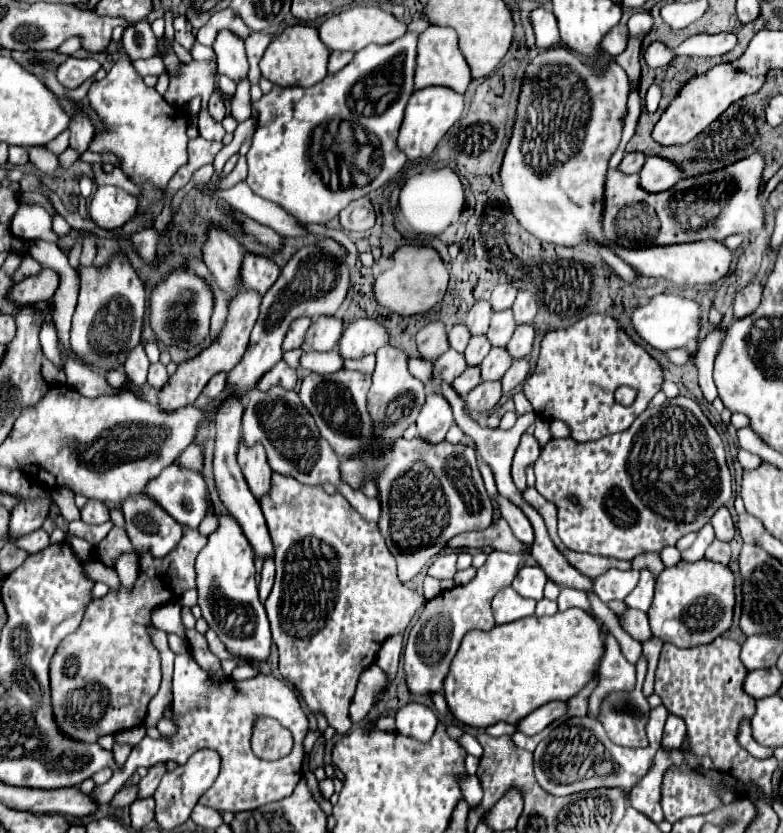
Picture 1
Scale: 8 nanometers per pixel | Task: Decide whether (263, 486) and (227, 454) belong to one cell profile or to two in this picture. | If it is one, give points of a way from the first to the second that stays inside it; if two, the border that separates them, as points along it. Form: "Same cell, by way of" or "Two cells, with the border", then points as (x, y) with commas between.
Two cells, with the border (242, 439), (239, 442), (239, 447), (237, 450), (237, 462), (241, 467), (243, 476), (245, 477), (247, 484), (249, 485), (250, 491), (259, 499)

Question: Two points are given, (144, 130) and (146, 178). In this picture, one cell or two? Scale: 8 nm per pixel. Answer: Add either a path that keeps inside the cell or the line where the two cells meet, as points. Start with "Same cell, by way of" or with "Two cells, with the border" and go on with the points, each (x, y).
Same cell, by way of (148, 154)

